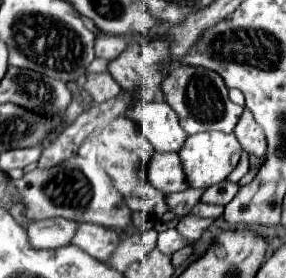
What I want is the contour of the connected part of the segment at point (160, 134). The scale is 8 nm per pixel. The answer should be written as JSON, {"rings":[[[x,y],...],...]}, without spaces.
{"rings":[[[137,101],[137,105],[127,111],[127,115],[137,119],[143,135],[149,139],[157,153],[179,153],[185,145],[185,139],[189,137],[181,129],[175,111],[167,103]]]}

